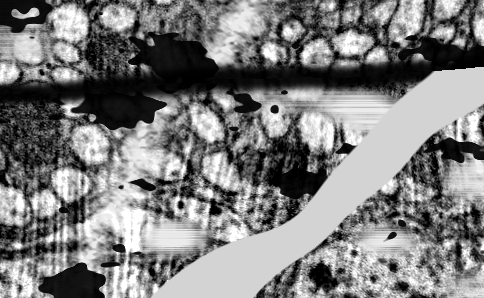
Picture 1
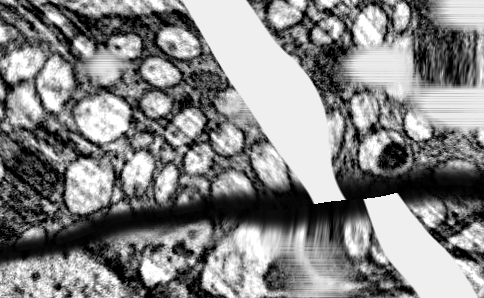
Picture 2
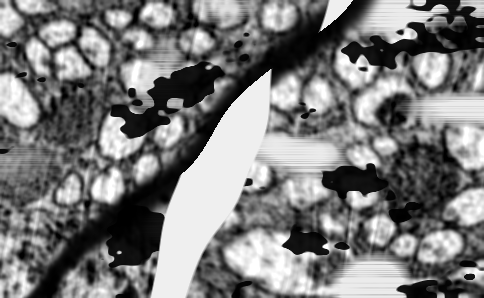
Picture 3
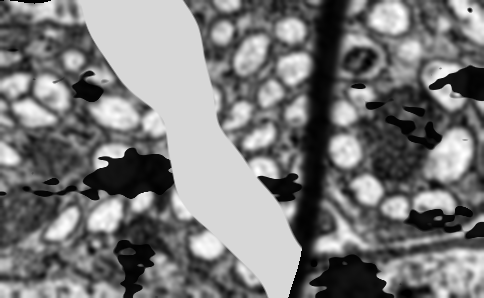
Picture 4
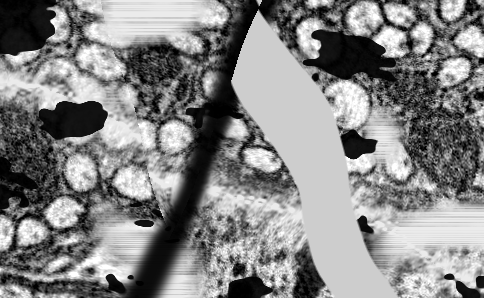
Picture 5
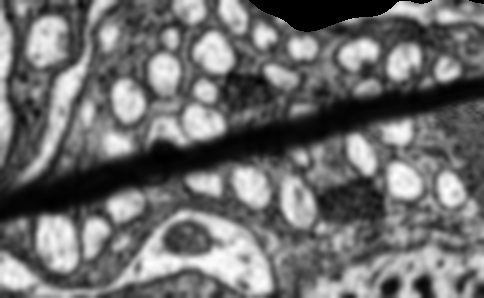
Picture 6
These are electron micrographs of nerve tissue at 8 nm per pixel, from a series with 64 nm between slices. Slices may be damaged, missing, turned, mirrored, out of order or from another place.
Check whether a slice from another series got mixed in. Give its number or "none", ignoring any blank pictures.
none

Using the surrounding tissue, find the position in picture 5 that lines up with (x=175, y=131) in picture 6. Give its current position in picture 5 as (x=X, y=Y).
(x=73, y=67)

